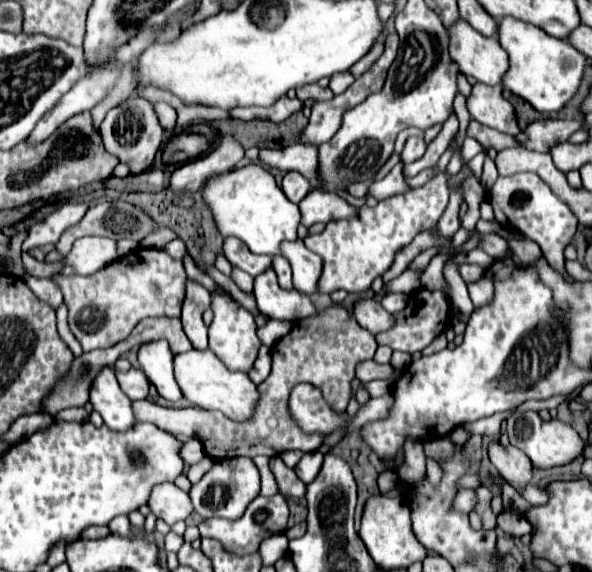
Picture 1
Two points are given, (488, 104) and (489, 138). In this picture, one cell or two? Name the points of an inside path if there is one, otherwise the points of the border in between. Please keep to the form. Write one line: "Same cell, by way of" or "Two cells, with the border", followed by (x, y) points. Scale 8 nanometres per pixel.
Two cells, with the border (472, 118), (487, 127), (491, 127), (491, 129), (517, 137)

